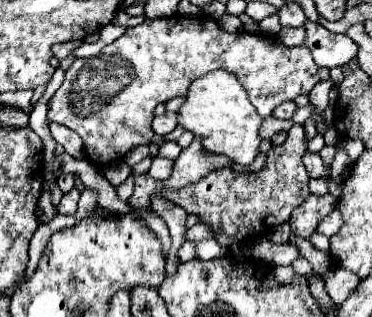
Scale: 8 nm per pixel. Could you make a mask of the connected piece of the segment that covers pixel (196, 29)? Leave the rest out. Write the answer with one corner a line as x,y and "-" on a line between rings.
171,16
171,18
155,18
149,22
143,22
139,26
127,28
123,36
119,36
115,42
107,44
97,56
85,58
85,60
75,60
71,68
65,72
65,80
61,88
55,92
53,100
49,102
49,122
63,124
71,130
75,130
85,144
85,154
91,162
95,164
113,164
123,160
127,152
141,144
149,144
153,138
151,130
151,120
155,106
161,102
167,102
175,96
185,96
189,84
211,72
211,70
227,70
231,72
241,86
245,86
249,100
255,102
257,112
267,118
271,116
273,108
287,102
295,100
301,92
309,94
309,90
329,78
329,70
321,70
319,66
315,68
315,62
309,54
307,46
283,46
275,38
265,36
261,32
249,34
245,30
229,34
221,30
221,26
207,18
201,16
197,18
185,18
185,16

